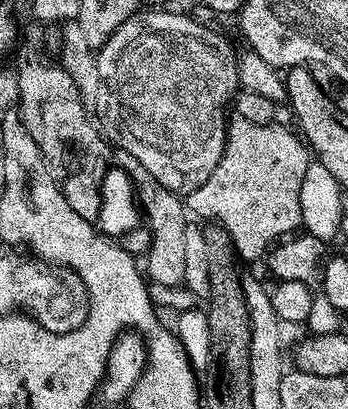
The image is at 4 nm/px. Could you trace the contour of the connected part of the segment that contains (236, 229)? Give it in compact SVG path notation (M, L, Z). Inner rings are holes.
M232 116L227 126L227 142L213 175L209 175L209 179L205 179L201 187L186 194L185 204L194 216L196 213L199 217L208 217L208 222L220 226L231 237L234 252L240 262L241 260L262 262L276 244L279 235L300 228L303 220L301 181L305 179L305 171L313 163L313 157L308 146L298 136L296 137L289 130L282 129L279 123L258 125L249 123L249 119Z

